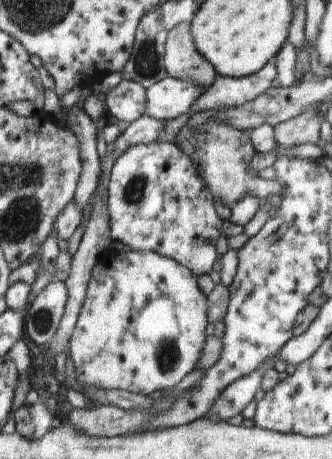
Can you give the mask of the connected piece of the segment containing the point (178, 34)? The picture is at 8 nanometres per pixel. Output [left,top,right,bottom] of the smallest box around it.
[163,22,218,88]

